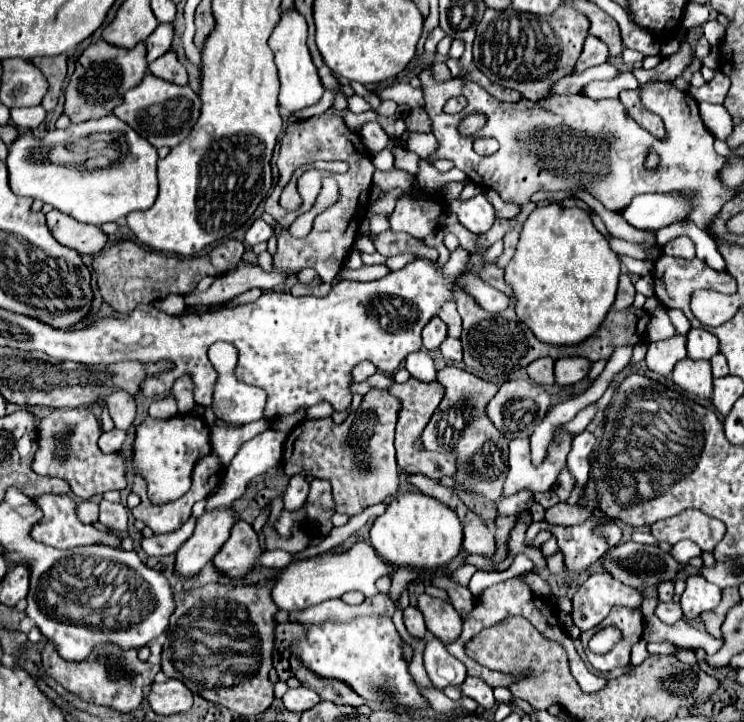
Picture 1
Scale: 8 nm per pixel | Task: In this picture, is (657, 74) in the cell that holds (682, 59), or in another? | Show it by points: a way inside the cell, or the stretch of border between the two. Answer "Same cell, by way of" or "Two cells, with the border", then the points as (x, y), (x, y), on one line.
Same cell, by way of (663, 75)

